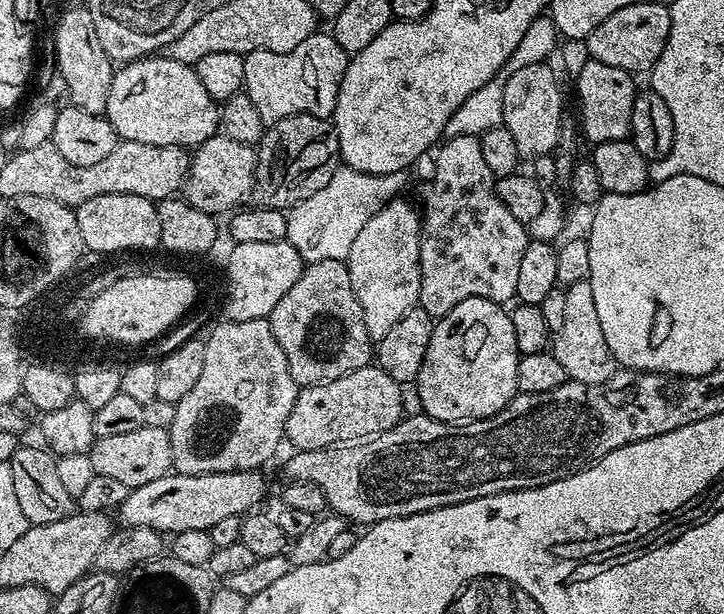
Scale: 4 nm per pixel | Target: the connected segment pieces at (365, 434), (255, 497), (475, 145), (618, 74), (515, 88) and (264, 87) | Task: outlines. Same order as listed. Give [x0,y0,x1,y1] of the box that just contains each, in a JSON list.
[[284,366,405,452],[118,470,268,534],[419,136,529,318],[574,59,638,146],[502,63,566,158],[242,30,349,126]]

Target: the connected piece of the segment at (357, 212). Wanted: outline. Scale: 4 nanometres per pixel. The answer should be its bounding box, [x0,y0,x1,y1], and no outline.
[287,166,408,264]

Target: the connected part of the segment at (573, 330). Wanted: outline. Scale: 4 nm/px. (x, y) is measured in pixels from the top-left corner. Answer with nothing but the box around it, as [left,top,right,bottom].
[550,280,618,384]

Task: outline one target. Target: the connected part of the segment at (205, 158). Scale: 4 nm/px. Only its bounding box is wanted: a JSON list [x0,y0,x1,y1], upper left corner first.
[182,134,256,214]

